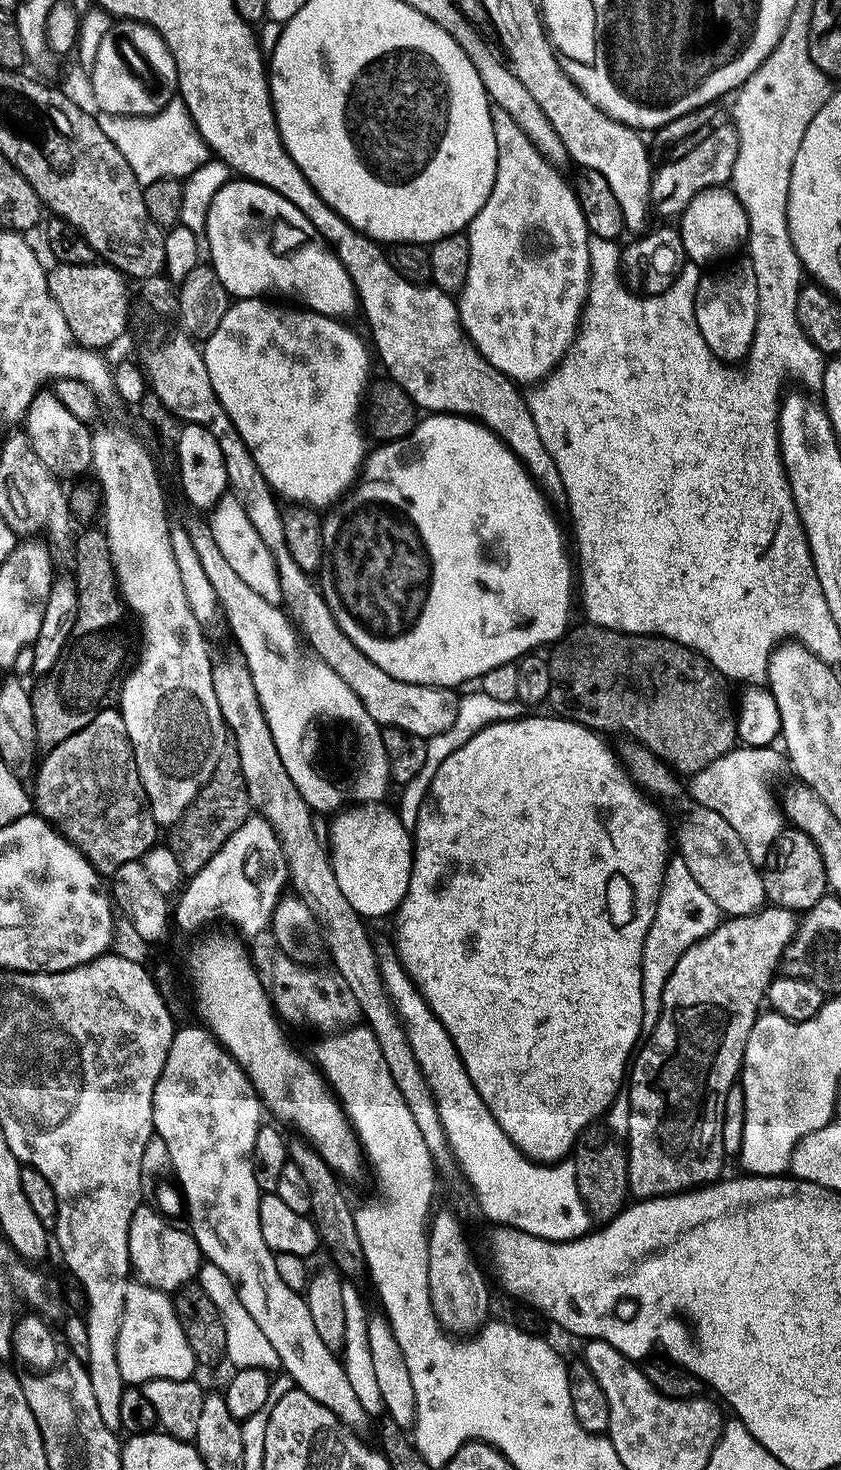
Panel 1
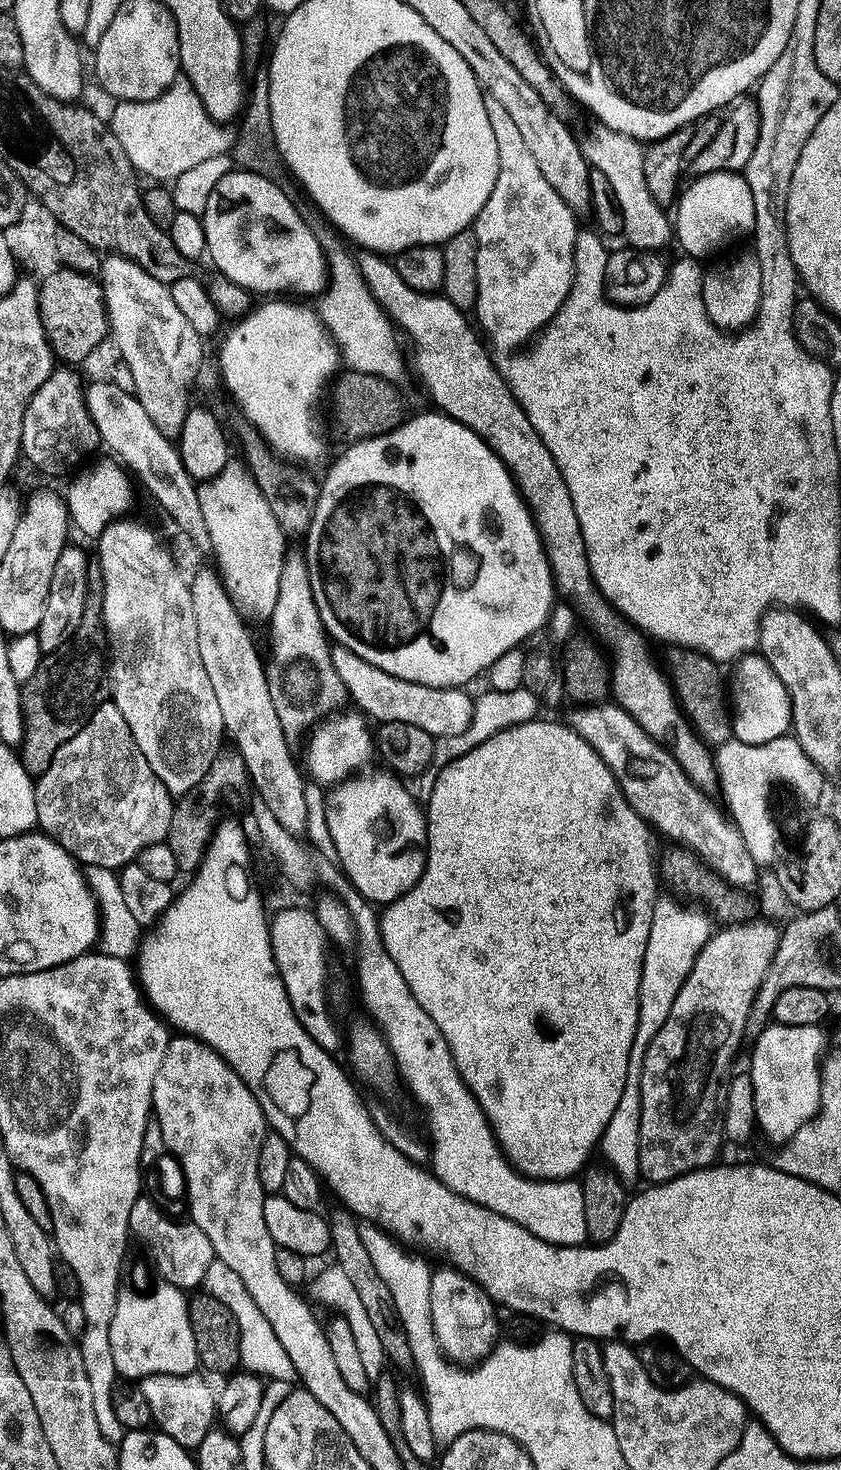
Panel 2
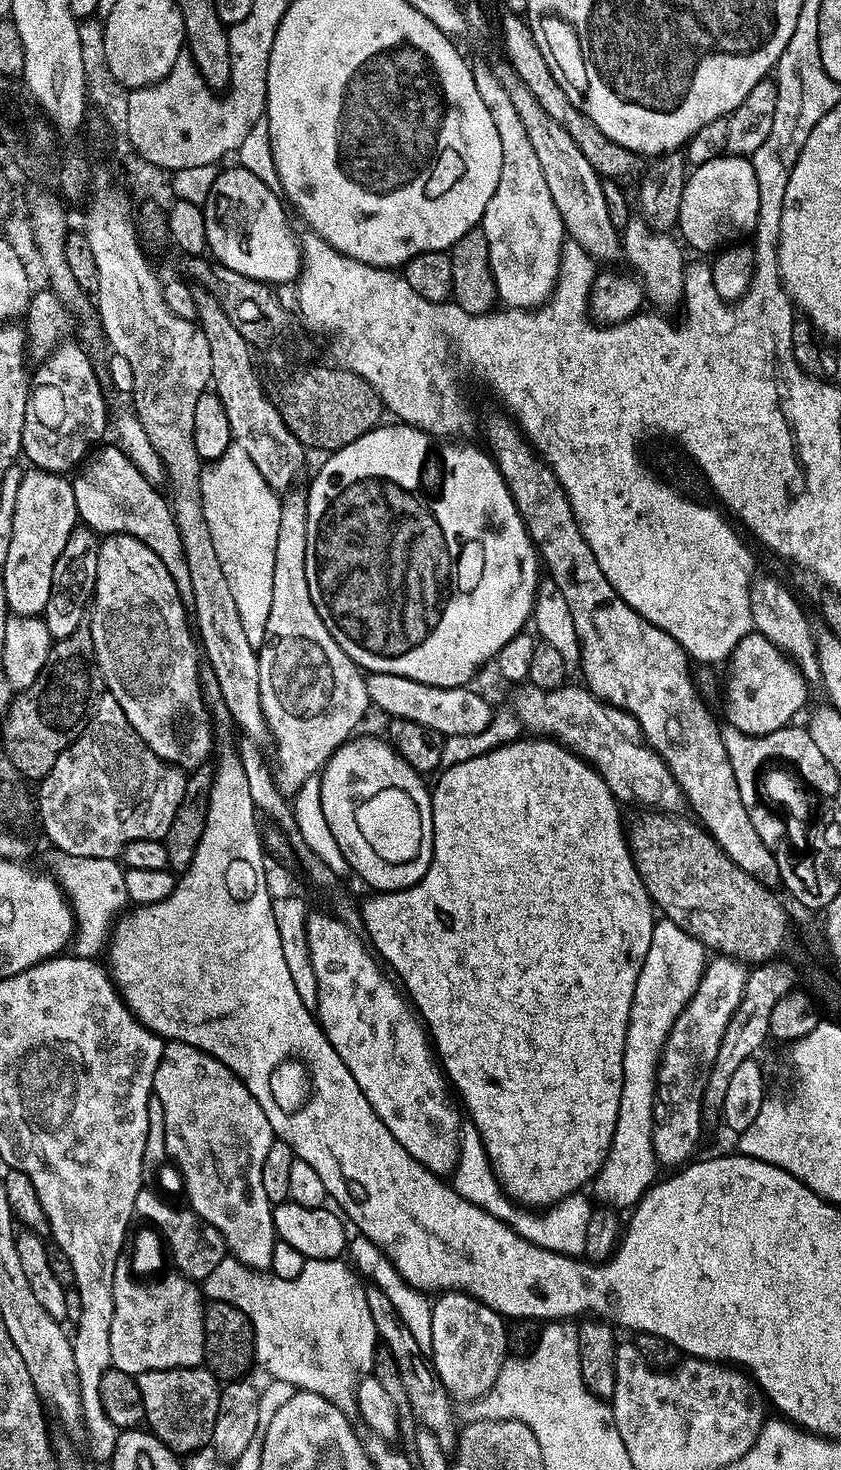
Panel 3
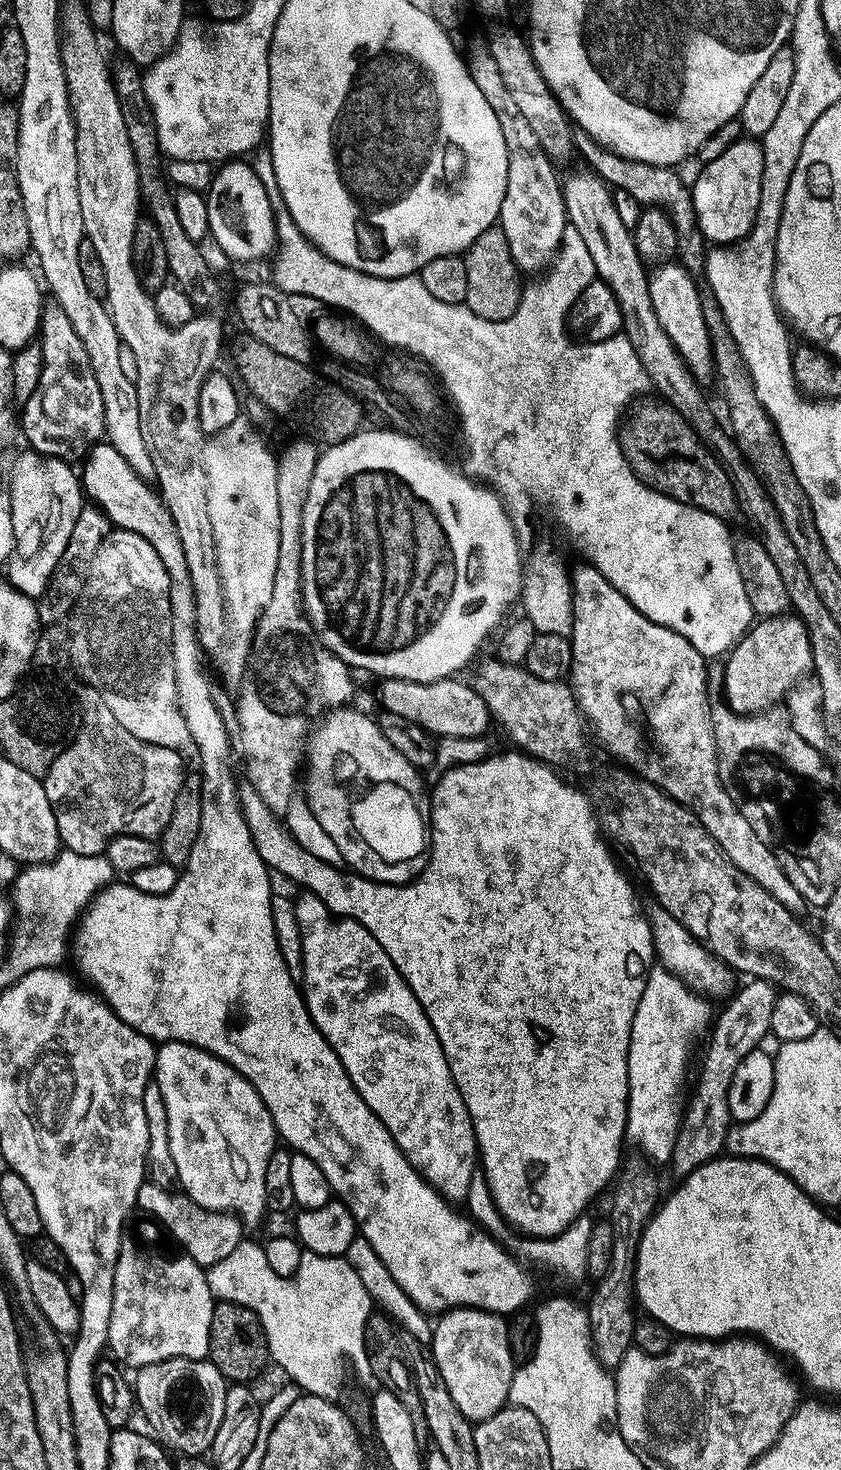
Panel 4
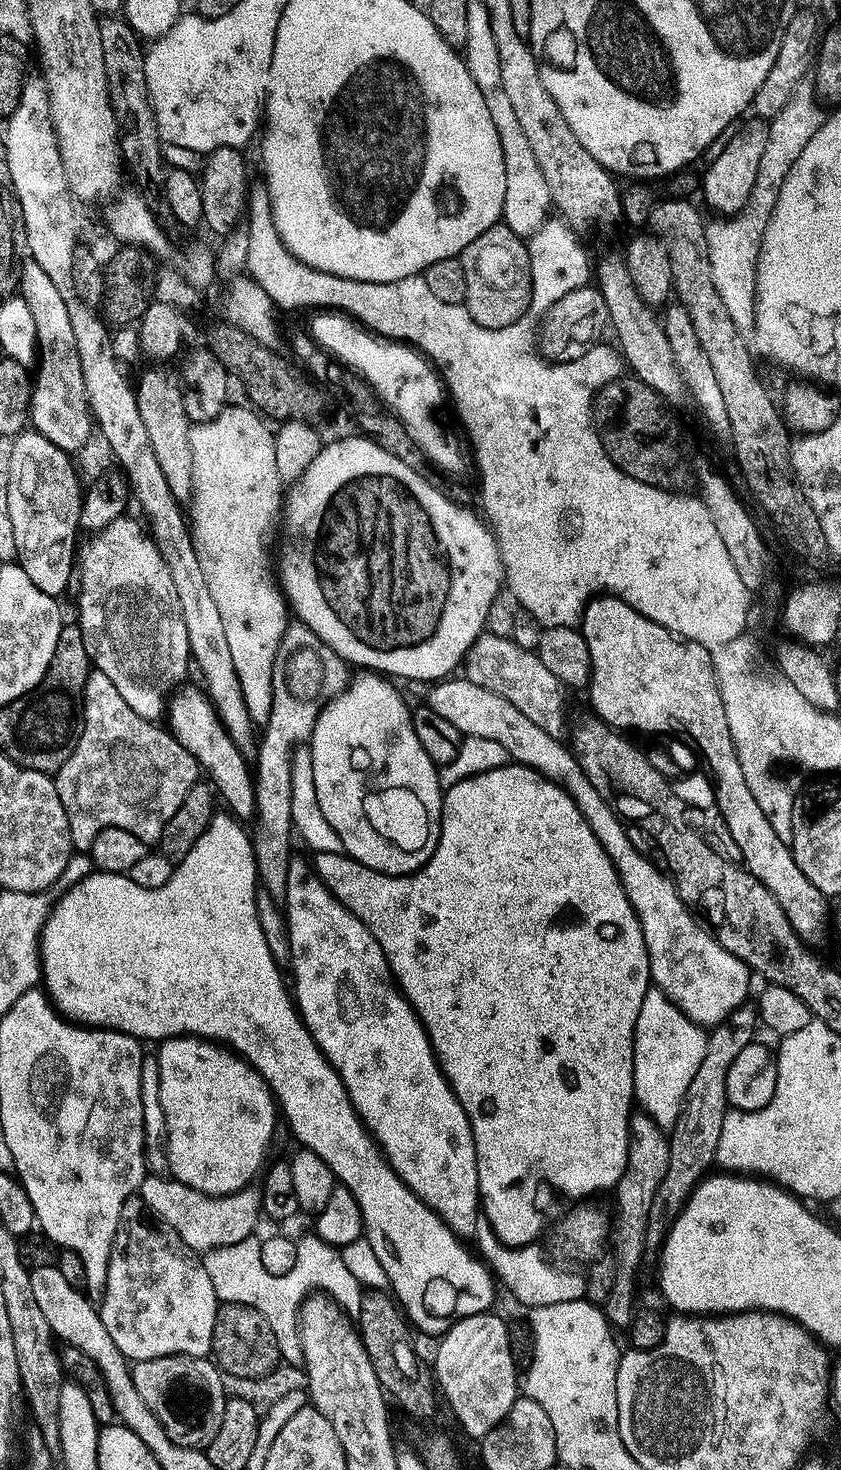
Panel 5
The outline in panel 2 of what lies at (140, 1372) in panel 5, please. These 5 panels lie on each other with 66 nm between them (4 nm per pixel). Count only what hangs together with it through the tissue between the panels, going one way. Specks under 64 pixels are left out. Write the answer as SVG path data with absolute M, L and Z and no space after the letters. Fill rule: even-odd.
M200 1374L191 1376L147 1376L142 1382L146 1402L150 1402L153 1425L165 1432L178 1446L189 1450L199 1450L206 1436L218 1422L218 1392L211 1388ZM201 1376L201 1377L200 1377Z

